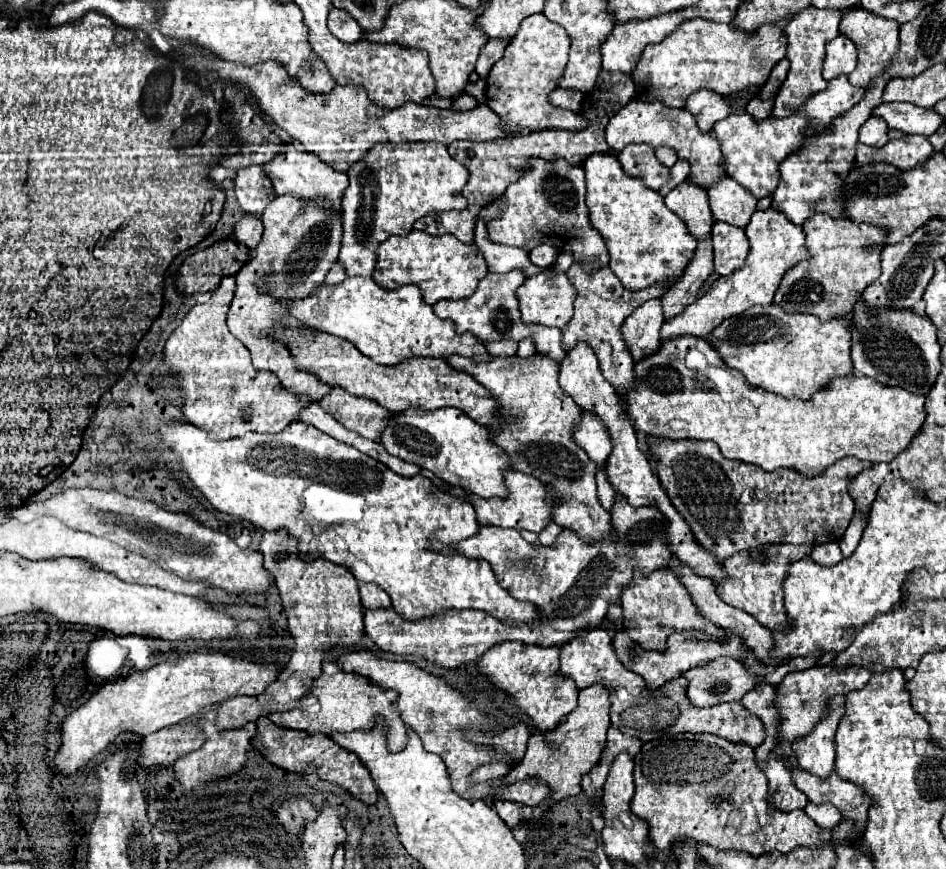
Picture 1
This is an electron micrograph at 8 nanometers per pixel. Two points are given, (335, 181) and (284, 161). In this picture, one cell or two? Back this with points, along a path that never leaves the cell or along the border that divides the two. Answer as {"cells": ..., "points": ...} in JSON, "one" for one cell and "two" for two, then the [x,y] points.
{"cells":"one","points":[[308,171]]}

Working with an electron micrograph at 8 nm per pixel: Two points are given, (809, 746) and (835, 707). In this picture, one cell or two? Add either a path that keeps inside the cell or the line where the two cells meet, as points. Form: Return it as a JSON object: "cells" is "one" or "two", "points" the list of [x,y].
{"cells":"one","points":[[811,739]]}

